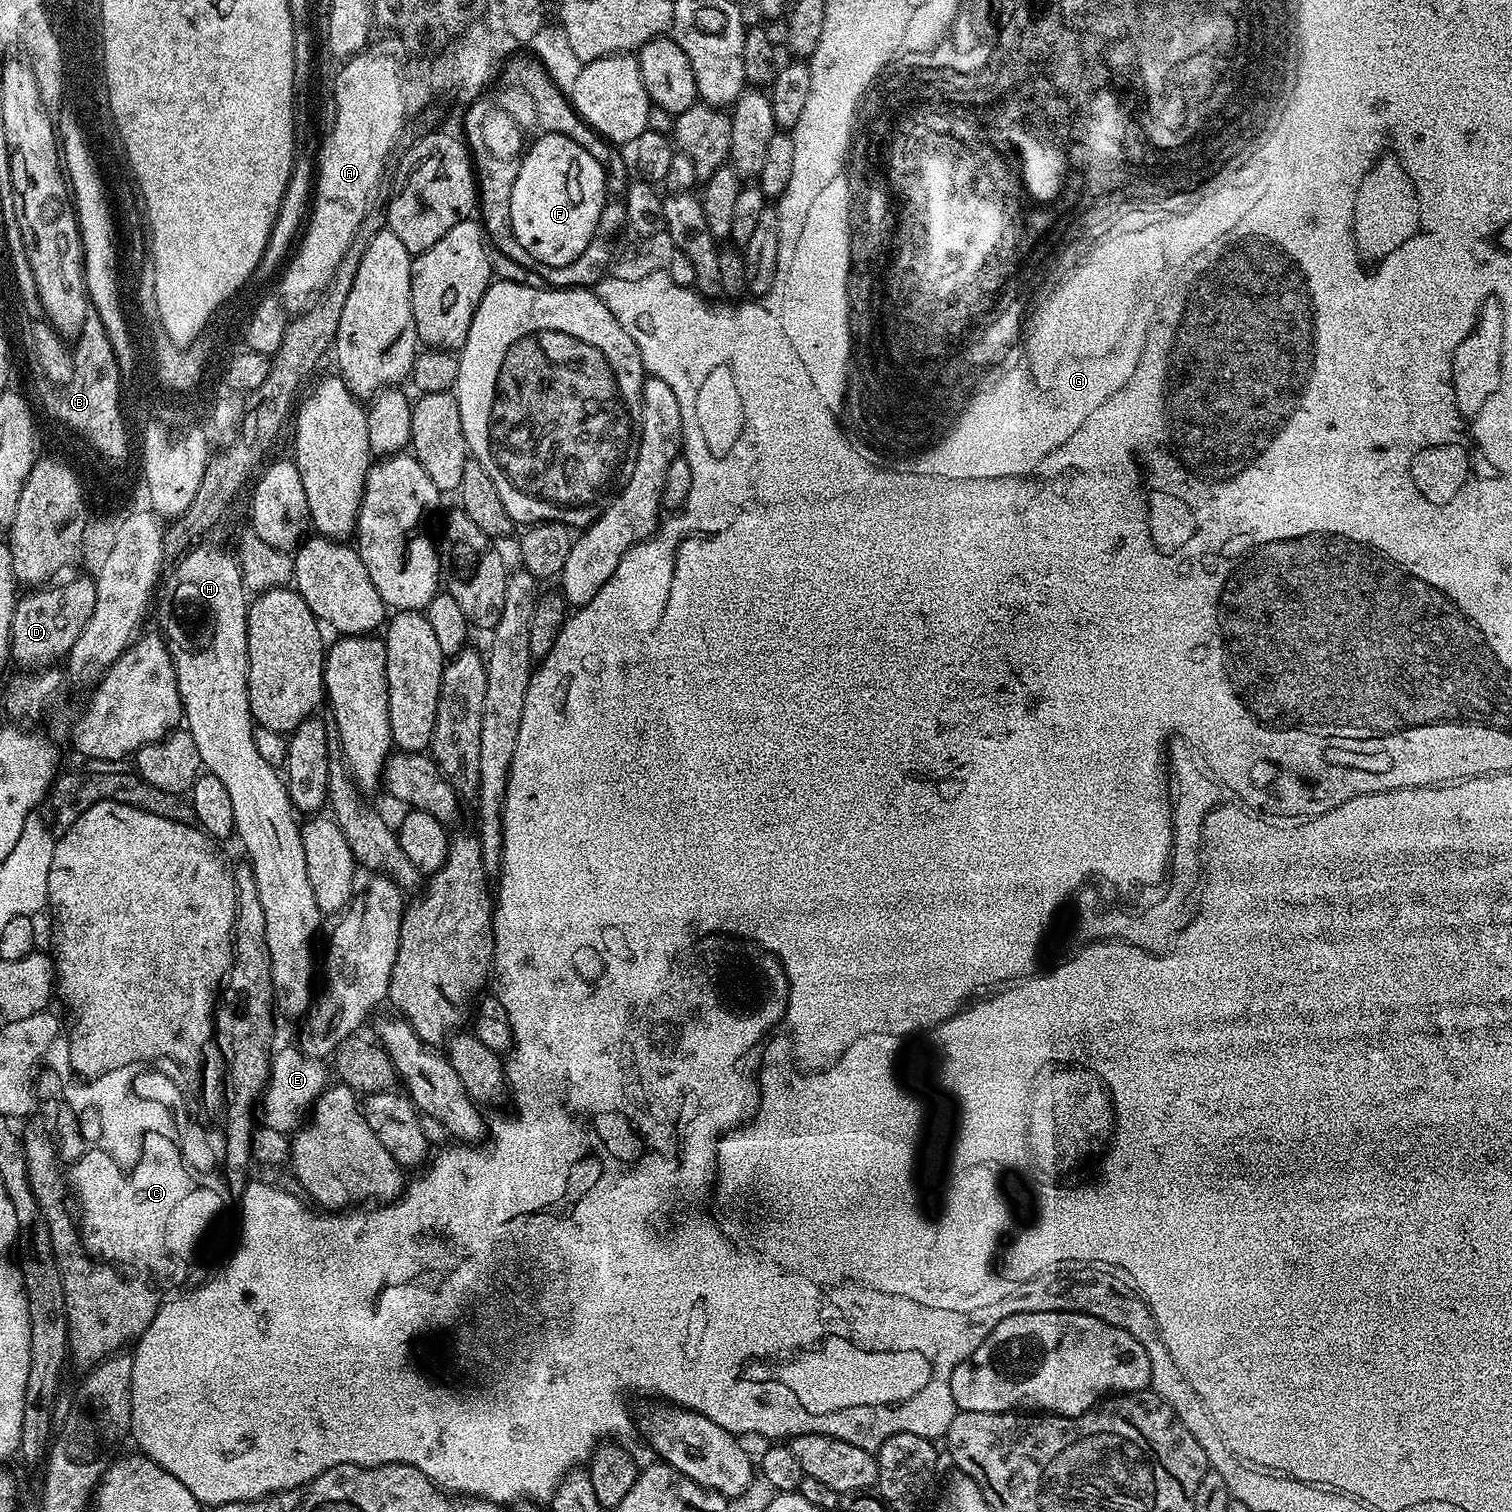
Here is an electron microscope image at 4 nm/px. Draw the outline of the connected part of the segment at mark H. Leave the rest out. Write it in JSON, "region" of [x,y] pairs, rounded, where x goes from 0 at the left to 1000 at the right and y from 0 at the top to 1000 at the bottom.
{"region":[[[130,361],[127,362],[126,364],[122,366],[121,368],[118,368],[116,371],[116,373],[114,376],[114,379],[111,381],[111,389],[106,388],[104,392],[104,397],[106,394],[106,400],[103,402],[103,410],[106,412],[105,417],[107,419],[108,422],[108,425],[111,427],[111,431],[114,434],[114,437],[116,441],[116,450],[118,451],[118,456],[119,457],[119,464],[120,466],[120,474],[123,477],[123,483],[128,488],[128,493],[131,493],[131,499],[132,499],[132,505],[134,506],[137,510],[141,511],[146,517],[147,517],[147,520],[149,520],[149,523],[152,524],[152,531],[155,532],[155,544],[156,544],[155,552],[159,553],[159,556],[161,558],[161,561],[164,563],[164,566],[163,566],[163,571],[167,572],[167,577],[168,578],[168,583],[171,586],[171,594],[173,596],[173,602],[175,603],[176,607],[176,624],[179,628],[179,644],[181,646],[181,655],[182,656],[182,666],[185,667],[194,667],[194,669],[198,669],[198,671],[203,670],[207,661],[208,661],[208,653],[206,656],[206,621],[209,619],[209,616],[212,614],[212,608],[213,608],[213,604],[210,597],[208,597],[208,589],[205,586],[205,581],[202,581],[202,562],[200,562],[200,554],[198,554],[198,545],[197,544],[196,538],[194,536],[192,528],[190,527],[190,520],[190,518],[187,515],[186,511],[183,510],[182,507],[180,507],[179,504],[173,501],[173,499],[171,497],[171,493],[169,493],[169,485],[168,477],[167,475],[167,470],[165,470],[165,464],[164,464],[164,400],[165,399],[165,392],[161,388],[161,383],[159,381],[159,374],[156,372],[155,370],[153,367],[148,368],[148,365],[146,362],[134,362],[134,361]]]}

